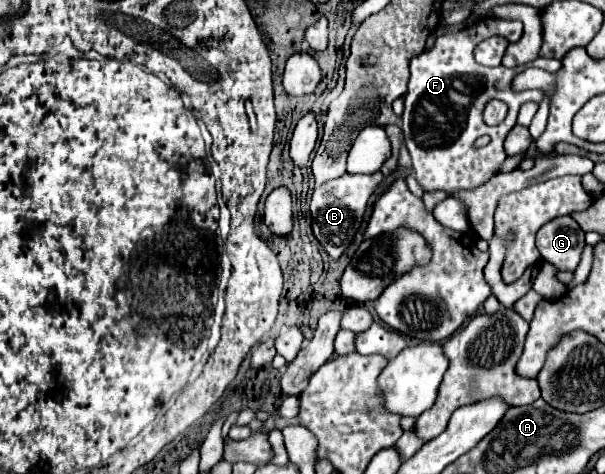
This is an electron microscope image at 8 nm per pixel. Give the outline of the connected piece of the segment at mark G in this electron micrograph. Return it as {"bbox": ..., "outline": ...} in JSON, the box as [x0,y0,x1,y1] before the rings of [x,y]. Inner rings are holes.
{"bbox":[536,215,584,271],"outline":[[[570,215],[556,217],[540,227],[536,247],[542,259],[558,271],[574,271],[582,259],[584,231]]]}

